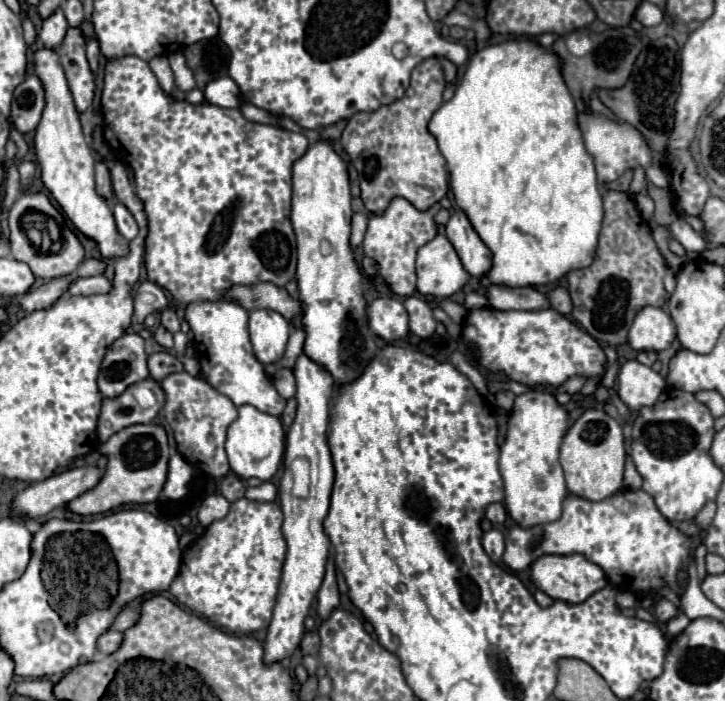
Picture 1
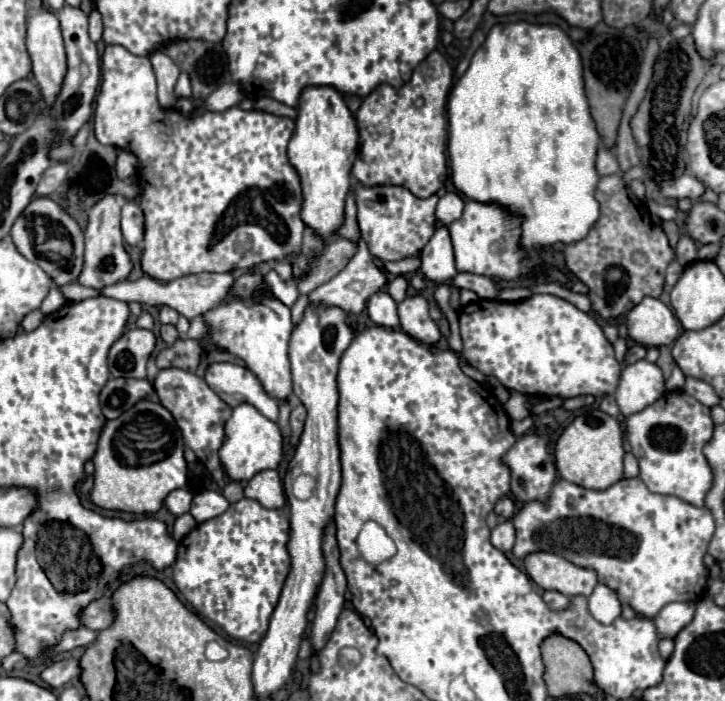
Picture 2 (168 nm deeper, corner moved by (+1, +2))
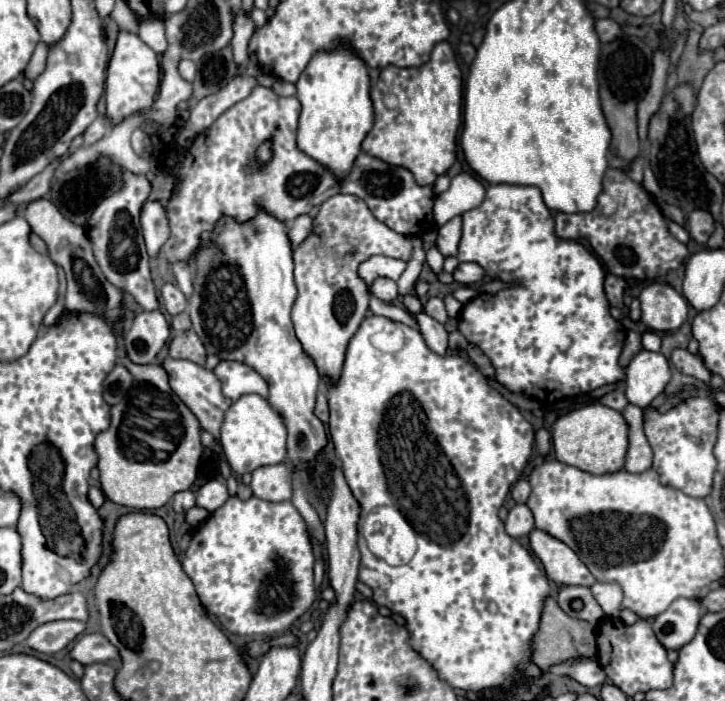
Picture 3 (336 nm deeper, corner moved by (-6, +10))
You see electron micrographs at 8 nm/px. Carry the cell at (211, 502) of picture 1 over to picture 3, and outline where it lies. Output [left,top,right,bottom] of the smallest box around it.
[197,480,229,512]

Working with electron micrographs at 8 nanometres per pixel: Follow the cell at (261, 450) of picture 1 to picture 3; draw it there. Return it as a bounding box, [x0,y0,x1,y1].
[219,394,287,474]

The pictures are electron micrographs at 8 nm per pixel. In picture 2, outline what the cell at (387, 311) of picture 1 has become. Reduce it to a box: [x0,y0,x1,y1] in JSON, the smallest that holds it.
[366,290,400,328]

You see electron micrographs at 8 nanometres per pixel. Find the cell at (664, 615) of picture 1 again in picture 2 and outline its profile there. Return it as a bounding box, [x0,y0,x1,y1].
[654,602,696,638]

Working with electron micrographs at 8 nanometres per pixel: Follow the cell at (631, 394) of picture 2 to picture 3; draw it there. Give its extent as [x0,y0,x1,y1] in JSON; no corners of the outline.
[625,350,671,408]

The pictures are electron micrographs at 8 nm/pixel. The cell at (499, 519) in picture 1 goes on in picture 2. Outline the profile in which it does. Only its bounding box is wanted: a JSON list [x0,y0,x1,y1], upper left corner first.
[494,496,516,520]

